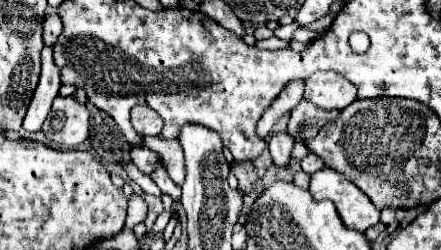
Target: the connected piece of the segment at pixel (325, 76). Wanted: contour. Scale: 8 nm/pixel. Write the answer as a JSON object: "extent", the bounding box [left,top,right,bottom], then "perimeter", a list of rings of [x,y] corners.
{"extent":[304,71,356,109],"perimeter":[[[318,71],[306,79],[304,99],[322,109],[344,109],[356,101],[356,85],[336,71]]]}

